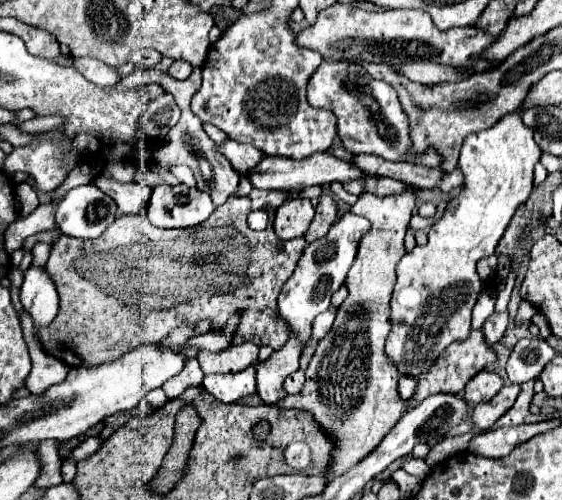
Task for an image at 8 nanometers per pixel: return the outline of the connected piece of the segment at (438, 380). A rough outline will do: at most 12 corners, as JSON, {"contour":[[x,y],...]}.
{"contour":[[482,331],[452,343],[418,379],[414,407],[460,393],[498,359]]}

